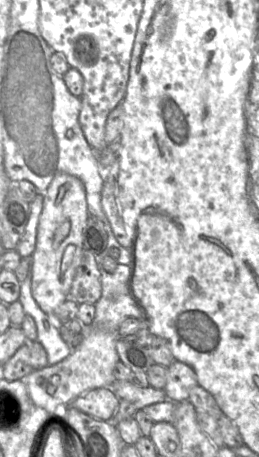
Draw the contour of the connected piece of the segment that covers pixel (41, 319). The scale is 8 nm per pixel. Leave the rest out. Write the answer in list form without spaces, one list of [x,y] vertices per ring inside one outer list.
[[[31,275],[21,283],[18,301],[25,315],[33,318],[37,329],[37,341],[47,352],[48,364],[54,365],[68,357],[73,349],[61,337],[61,322],[53,314],[47,314],[37,305],[31,293]]]

